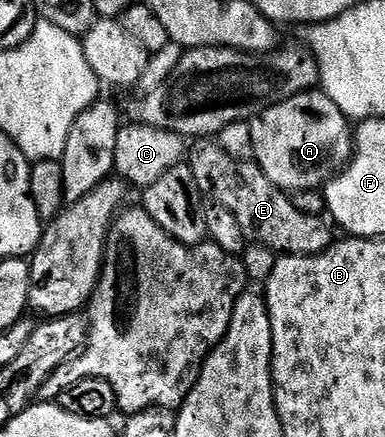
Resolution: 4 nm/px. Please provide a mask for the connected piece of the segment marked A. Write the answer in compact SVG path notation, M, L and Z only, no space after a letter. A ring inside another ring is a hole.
M309 91L307 93L299 93L294 95L294 99L286 99L282 103L278 103L274 107L270 107L266 111L256 114L251 118L252 134L254 135L254 161L259 165L261 171L266 175L266 179L270 179L270 183L274 183L278 188L287 191L289 194L300 193L304 189L320 189L332 180L333 176L340 172L345 165L352 159L354 152L354 129L350 124L349 118L344 116L342 110L331 101L323 91Z

